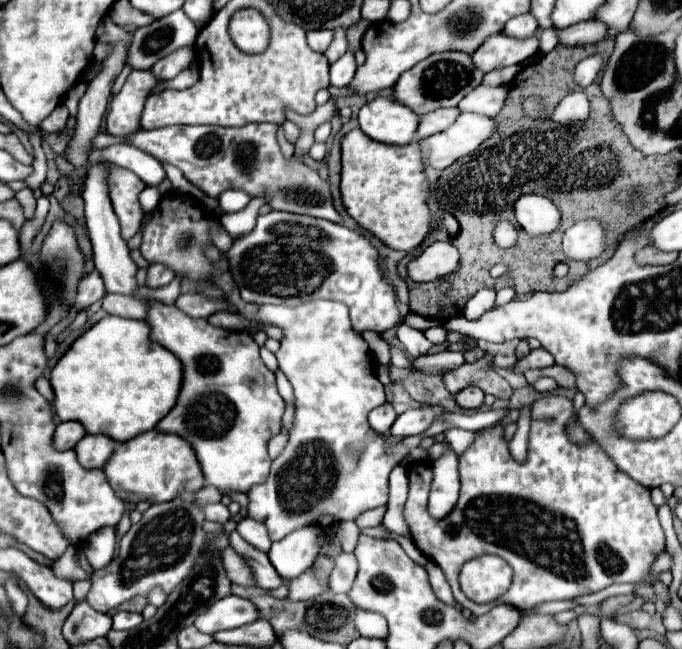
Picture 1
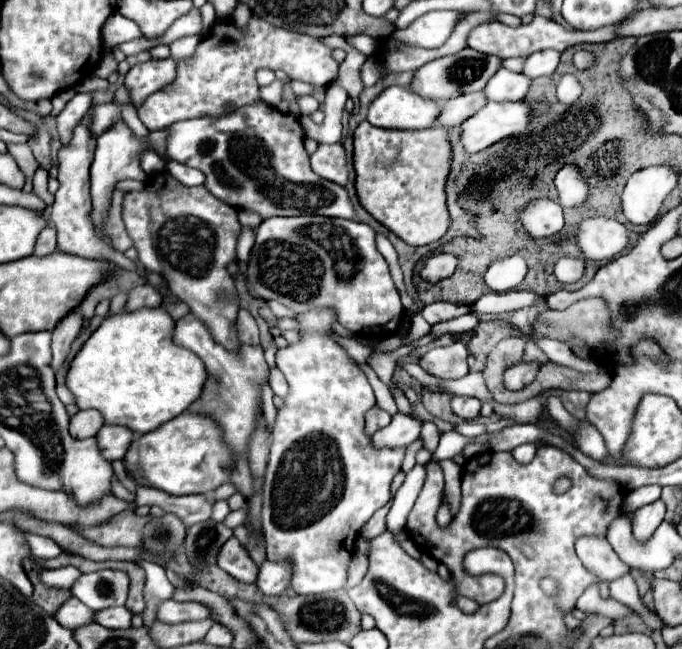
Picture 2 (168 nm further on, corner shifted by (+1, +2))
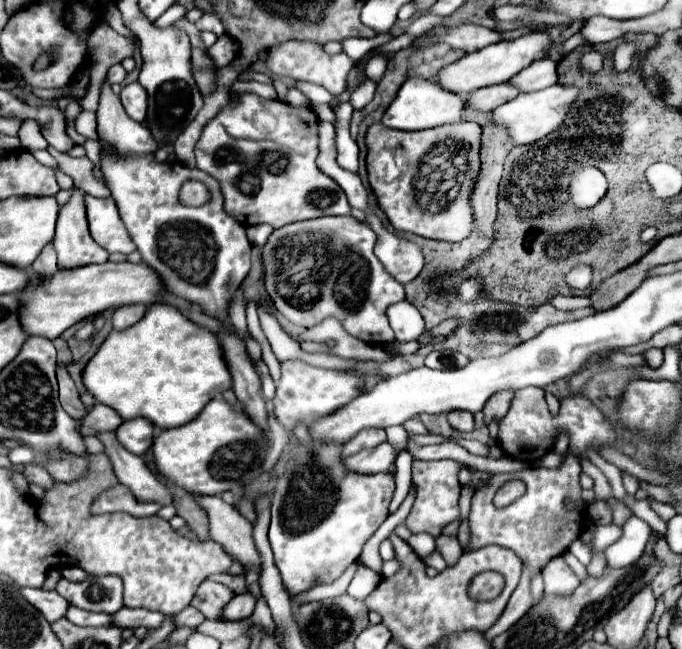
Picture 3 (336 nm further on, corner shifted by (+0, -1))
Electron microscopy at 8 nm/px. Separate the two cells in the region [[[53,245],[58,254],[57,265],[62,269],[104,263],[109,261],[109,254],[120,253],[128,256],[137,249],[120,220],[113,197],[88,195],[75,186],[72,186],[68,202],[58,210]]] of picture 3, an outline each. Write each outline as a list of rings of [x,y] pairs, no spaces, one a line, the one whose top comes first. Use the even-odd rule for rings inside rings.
[[[72,186],[70,198],[65,205],[58,210],[58,217],[55,225],[53,245],[57,255],[59,268],[77,268],[89,264],[99,264],[109,261],[109,253],[96,244],[89,231],[89,223],[86,215],[85,195],[82,189]]]
[[[85,195],[86,215],[89,231],[97,245],[109,254],[130,255],[136,251],[132,239],[120,220],[120,214],[113,197]]]

